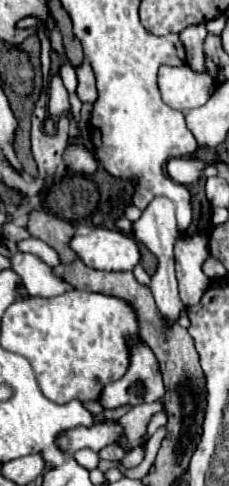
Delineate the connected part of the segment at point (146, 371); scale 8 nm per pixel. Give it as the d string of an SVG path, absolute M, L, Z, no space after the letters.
M132 344L130 348L130 368L128 372L116 380L106 384L100 396L100 404L108 410L118 408L122 404L142 404L156 402L162 398L164 384L158 372L158 362L146 344Z

